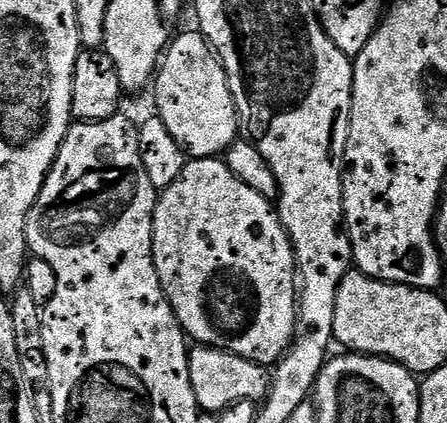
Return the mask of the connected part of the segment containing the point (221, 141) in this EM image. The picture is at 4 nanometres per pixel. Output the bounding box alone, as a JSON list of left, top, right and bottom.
[152,32,239,159]

